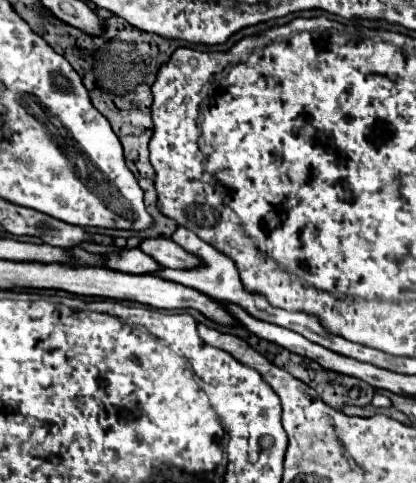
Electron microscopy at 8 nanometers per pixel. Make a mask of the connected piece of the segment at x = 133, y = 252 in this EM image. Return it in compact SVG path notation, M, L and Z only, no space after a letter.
M126 249L120 253L108 253L108 267L114 271L136 273L136 275L144 275L144 273L152 273L152 271L160 269L160 265L152 257L142 253L140 249Z

